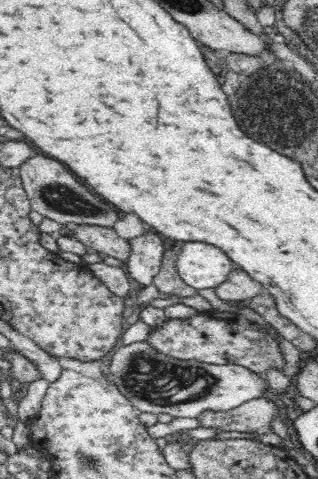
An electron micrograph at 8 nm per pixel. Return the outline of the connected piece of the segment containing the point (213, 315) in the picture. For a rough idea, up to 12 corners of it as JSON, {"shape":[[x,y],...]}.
{"shape":[[210,309],[146,341],[164,355],[240,366],[265,381],[288,366],[270,323]]}

